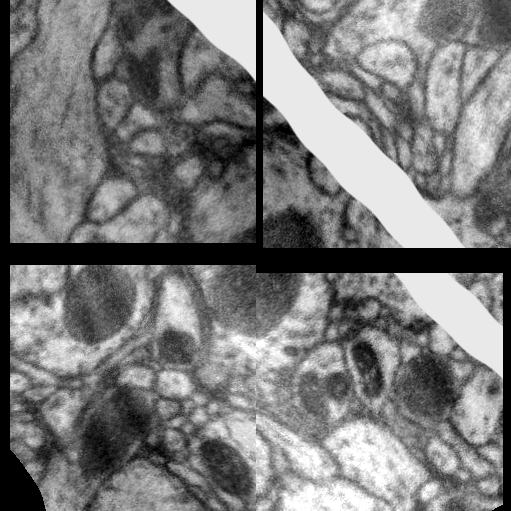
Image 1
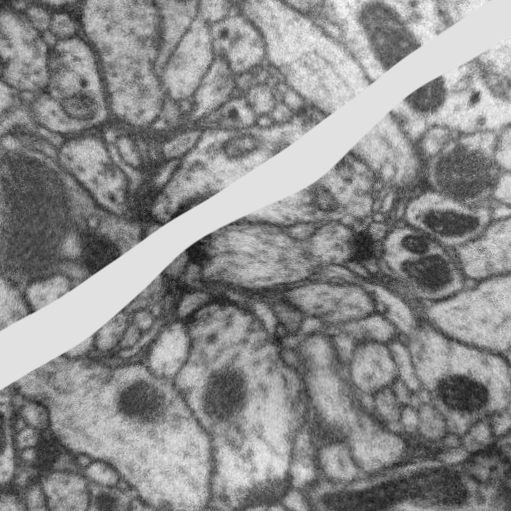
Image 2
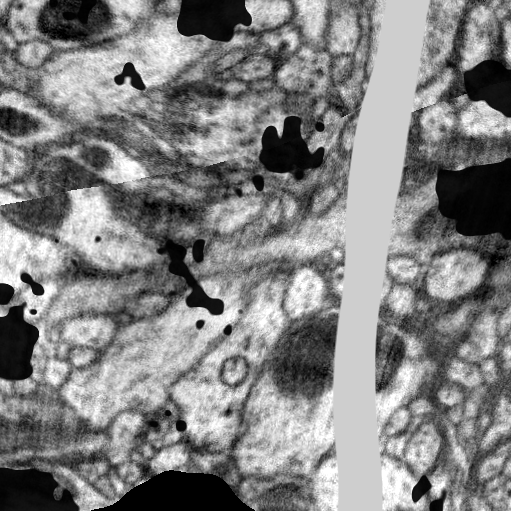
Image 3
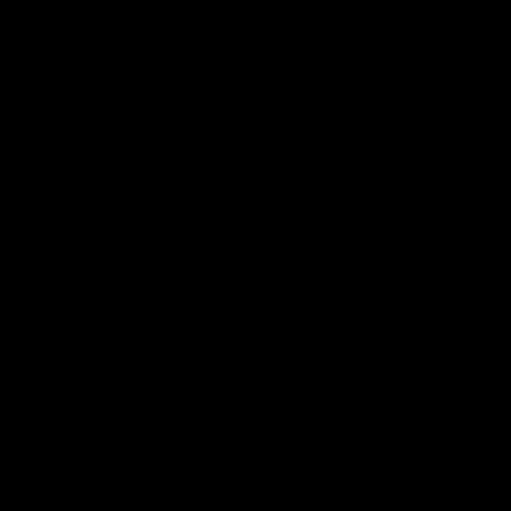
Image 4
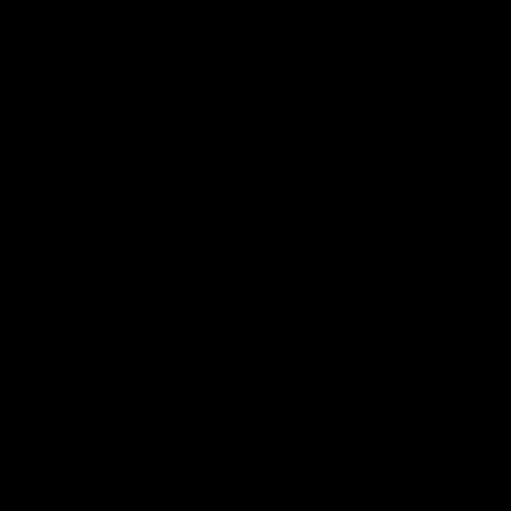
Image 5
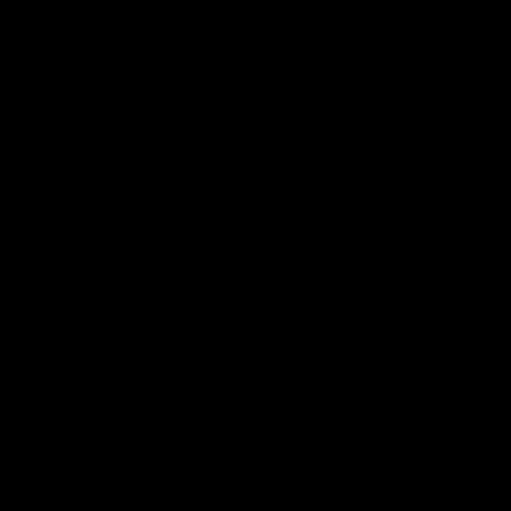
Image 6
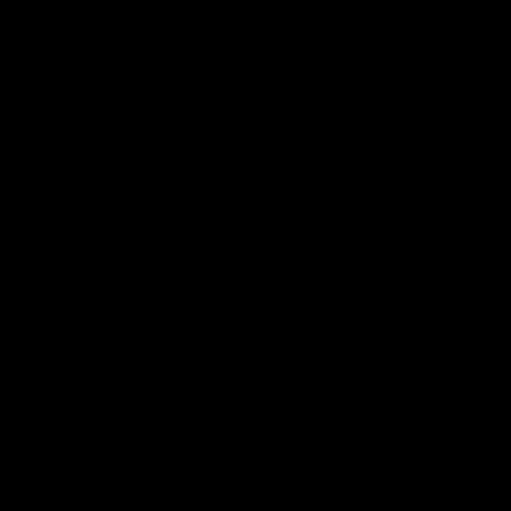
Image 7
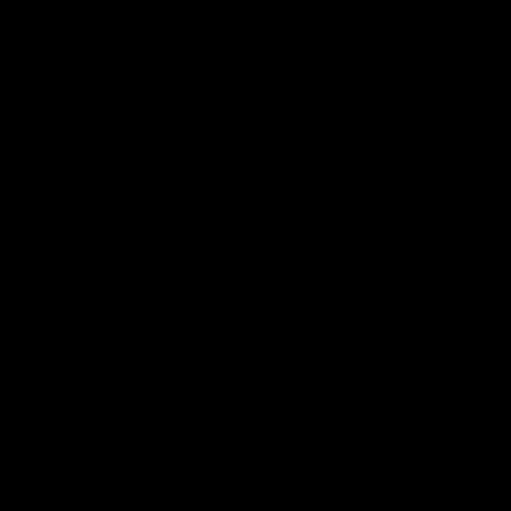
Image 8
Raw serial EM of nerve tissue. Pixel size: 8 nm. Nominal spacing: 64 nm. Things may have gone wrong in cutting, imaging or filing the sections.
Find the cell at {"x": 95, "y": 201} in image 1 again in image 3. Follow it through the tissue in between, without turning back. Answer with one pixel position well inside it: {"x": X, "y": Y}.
{"x": 305, "y": 296}

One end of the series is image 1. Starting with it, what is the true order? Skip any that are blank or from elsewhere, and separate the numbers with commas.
1, 2, 3

